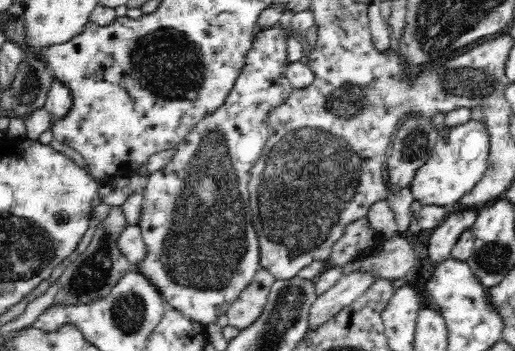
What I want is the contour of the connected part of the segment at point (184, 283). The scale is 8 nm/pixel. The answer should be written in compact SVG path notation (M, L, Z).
M279 23L276 26L260 31L255 34L252 47L247 52L246 62L241 72L241 75L237 78L234 88L229 95L226 97L225 103L221 105L215 112L210 113L207 117L204 117L195 128L192 129L191 133L185 136L184 140L176 147L176 156L163 168L155 169L154 173L147 175L147 186L142 191L143 201L141 201L141 215L139 215L139 221L137 226L141 230L141 240L145 242L145 257L143 261L135 263L135 269L139 270L151 285L157 288L157 291L167 305L179 310L185 317L190 320L199 322L202 325L212 324L217 321L219 315L226 313L231 305L237 298L239 293L251 283L254 279L254 275L261 269L260 265L260 243L258 240L257 230L254 228L252 223L250 209L250 195L248 190L248 184L250 181L251 168L254 163L261 157L265 144L269 137L268 128L268 117L269 112L275 109L278 105L285 103L293 88L289 83L289 80L283 77L285 72L285 46L286 39L285 34L290 37L289 28L285 31Z

